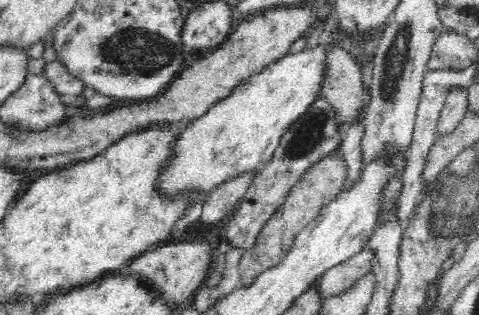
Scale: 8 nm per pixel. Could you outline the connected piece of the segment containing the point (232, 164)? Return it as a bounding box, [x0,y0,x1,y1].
[161,33,378,192]

